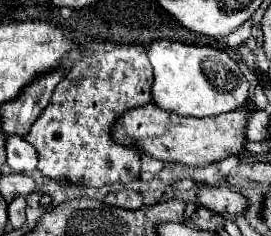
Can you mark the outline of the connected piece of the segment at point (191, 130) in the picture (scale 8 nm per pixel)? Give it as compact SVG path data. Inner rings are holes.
M150 102L142 108L134 108L122 114L118 126L114 126L112 130L112 138L116 138L116 142L136 144L144 154L164 162L204 166L244 152L248 112L250 106L244 106L236 112L220 114L216 118L186 118L160 110L154 102Z

